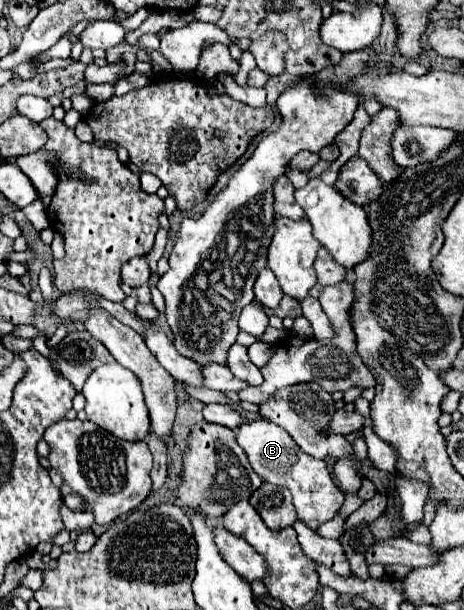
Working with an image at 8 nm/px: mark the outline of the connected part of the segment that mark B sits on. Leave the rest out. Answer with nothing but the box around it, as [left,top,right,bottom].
[236,418,344,530]

